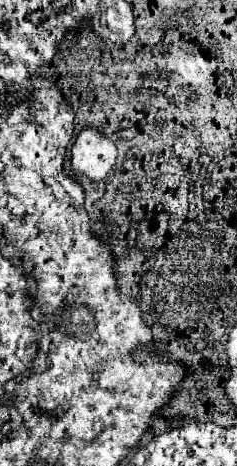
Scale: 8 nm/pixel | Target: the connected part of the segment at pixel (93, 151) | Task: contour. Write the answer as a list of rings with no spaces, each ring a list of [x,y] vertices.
[[[89,127],[79,133],[71,149],[71,167],[89,179],[103,179],[113,167],[117,157],[117,147],[99,129]]]

